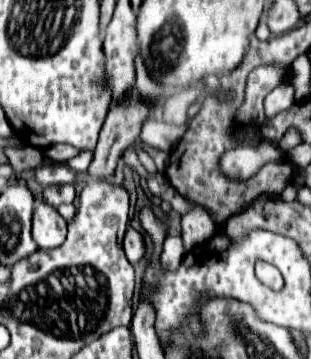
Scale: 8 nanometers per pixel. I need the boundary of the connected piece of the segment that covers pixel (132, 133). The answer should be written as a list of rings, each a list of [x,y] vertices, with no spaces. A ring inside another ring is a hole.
[[[133,94],[125,106],[115,104],[109,110],[107,120],[99,134],[97,148],[93,152],[93,162],[87,170],[91,178],[107,180],[109,176],[115,174],[121,154],[137,140],[141,124],[145,118],[149,118],[149,114],[151,114],[149,104],[141,102]]]

